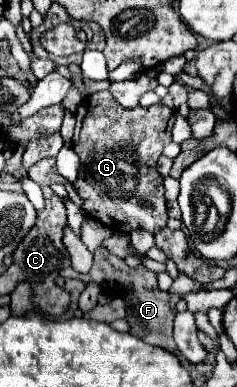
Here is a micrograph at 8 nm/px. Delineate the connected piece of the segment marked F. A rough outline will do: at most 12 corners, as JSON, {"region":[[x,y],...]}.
{"region":[[95,250],[97,282],[125,300],[129,332],[177,354],[175,312],[157,274]]}

